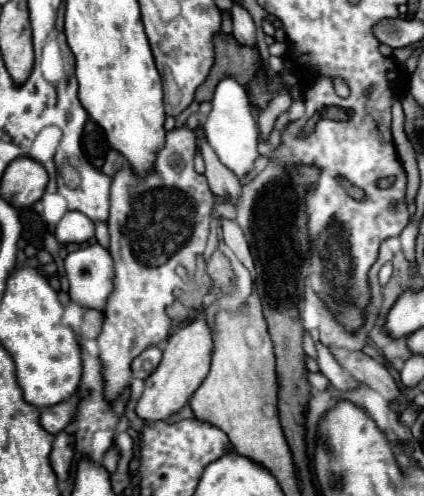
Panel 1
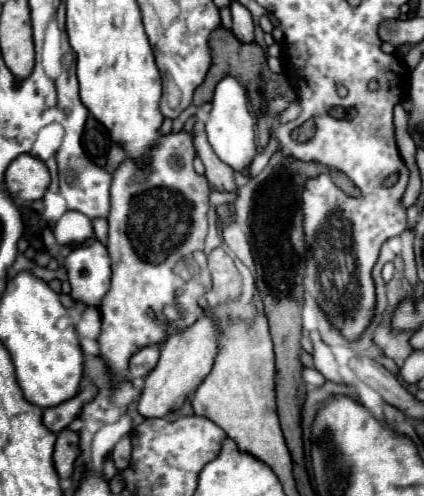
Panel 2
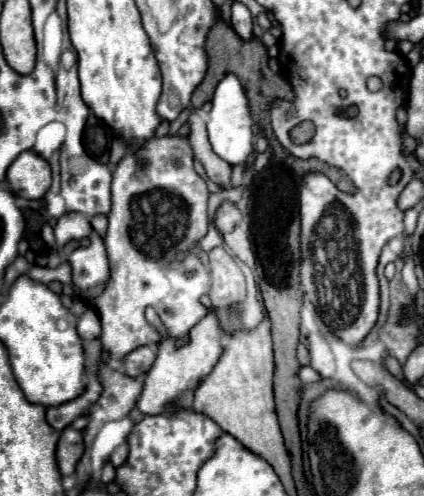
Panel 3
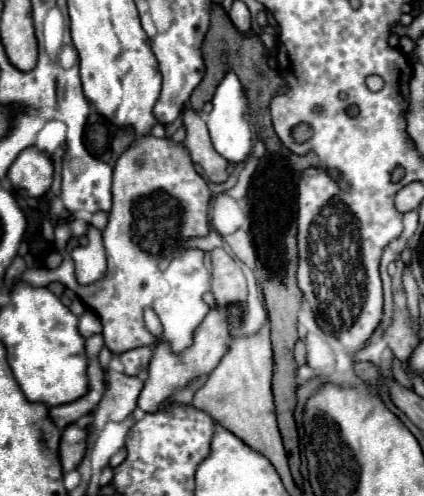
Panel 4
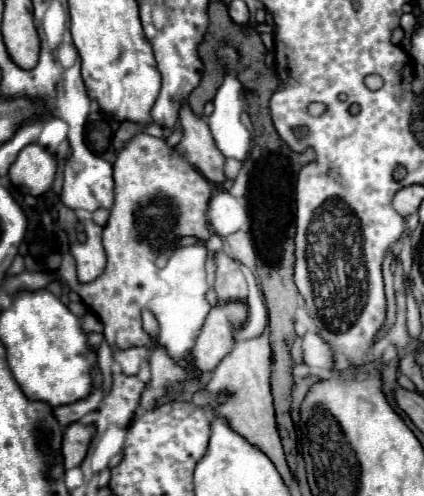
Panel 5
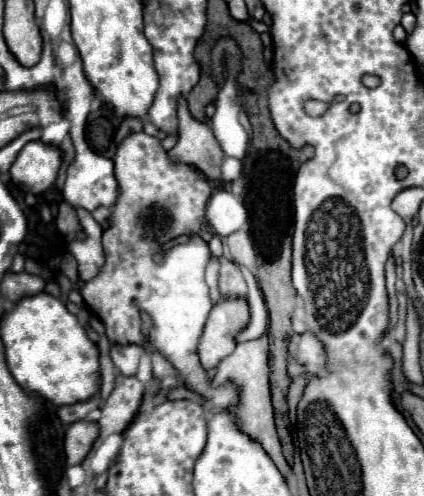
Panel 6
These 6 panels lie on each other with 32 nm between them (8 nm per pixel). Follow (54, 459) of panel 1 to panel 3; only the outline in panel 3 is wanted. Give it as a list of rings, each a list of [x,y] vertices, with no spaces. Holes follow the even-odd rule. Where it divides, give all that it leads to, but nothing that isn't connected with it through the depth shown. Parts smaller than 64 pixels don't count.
[[[70,426],[66,430],[62,430],[58,446],[56,446],[56,462],[58,462],[62,476],[74,474],[74,466],[76,466],[78,458],[82,456],[82,450],[84,450],[84,446],[82,446],[80,432]]]

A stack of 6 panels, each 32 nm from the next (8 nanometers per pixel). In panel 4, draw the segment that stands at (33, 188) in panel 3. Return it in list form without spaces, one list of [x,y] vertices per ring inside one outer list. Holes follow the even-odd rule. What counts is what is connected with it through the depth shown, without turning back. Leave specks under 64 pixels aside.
[[[32,146],[20,152],[20,156],[14,160],[8,170],[8,180],[16,192],[30,198],[40,198],[50,190],[52,174],[54,168],[50,158]]]

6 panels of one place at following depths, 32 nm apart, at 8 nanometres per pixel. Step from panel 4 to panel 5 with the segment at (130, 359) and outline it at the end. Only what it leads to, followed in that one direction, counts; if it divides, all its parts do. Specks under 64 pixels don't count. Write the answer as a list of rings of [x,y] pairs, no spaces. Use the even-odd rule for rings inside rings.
[[[128,348],[128,350],[112,350],[114,360],[122,366],[122,372],[126,376],[134,376],[140,370],[142,360],[150,356],[150,348]]]

